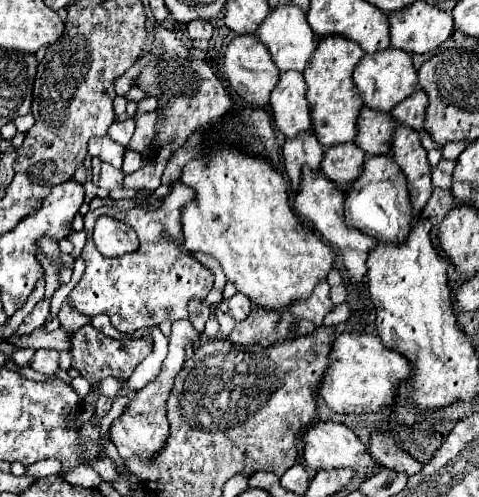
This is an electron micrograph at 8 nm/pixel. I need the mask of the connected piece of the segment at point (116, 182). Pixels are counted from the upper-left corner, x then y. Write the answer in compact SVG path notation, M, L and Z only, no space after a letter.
M102 164L102 172L100 172L98 186L100 186L100 188L106 188L106 190L122 188L124 176L126 176L126 174L124 174L122 170L116 170L116 168L110 166L110 164Z

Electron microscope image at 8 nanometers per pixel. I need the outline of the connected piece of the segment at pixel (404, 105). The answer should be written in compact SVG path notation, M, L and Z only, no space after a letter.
M416 90L416 92L410 94L408 98L404 98L390 114L394 116L396 122L408 124L408 126L412 126L414 130L422 130L426 102L428 102L428 96L426 96L422 90Z

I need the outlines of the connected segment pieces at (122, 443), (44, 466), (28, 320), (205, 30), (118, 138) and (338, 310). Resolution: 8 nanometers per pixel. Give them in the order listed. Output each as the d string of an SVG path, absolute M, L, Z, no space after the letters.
M188 320L174 322L172 334L170 334L170 350L168 350L166 360L162 362L160 374L138 392L138 396L128 404L124 414L120 418L116 418L114 424L110 426L110 440L114 442L114 446L118 448L118 454L124 460L128 460L132 456L138 456L142 460L152 460L156 454L162 452L162 446L166 446L166 440L170 436L170 422L166 418L166 400L170 396L178 370L182 370L182 366L184 366L184 360L186 360L184 350L188 344L192 344L196 348L200 344L200 334L190 326Z
M56 458L41 460L26 468L26 476L32 478L43 478L46 476L57 475L60 470L60 461Z
M40 300L34 310L24 318L24 322L14 330L14 334L18 336L24 336L24 334L32 334L36 328L40 328L48 316L48 310L50 310L50 302L48 300Z
M194 20L188 24L188 34L190 34L190 40L210 40L212 24L202 22L202 20Z
M132 118L126 120L126 122L118 122L118 120L116 120L116 122L108 128L108 136L110 136L114 142L122 144L122 146L126 146L126 144L130 142L132 134L134 134L134 120L132 120Z
M342 302L342 304L338 304L338 306L324 318L324 324L340 324L340 322L346 322L346 320L350 318L350 314L352 314L352 308L350 308L346 302Z

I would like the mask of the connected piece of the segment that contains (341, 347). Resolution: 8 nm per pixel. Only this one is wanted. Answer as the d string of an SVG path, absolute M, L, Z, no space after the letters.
M342 332L332 344L332 360L324 374L320 394L334 412L378 412L380 408L394 404L394 396L398 396L398 386L406 382L410 374L412 362L408 362L406 356L402 356L400 352L386 348L378 336Z

